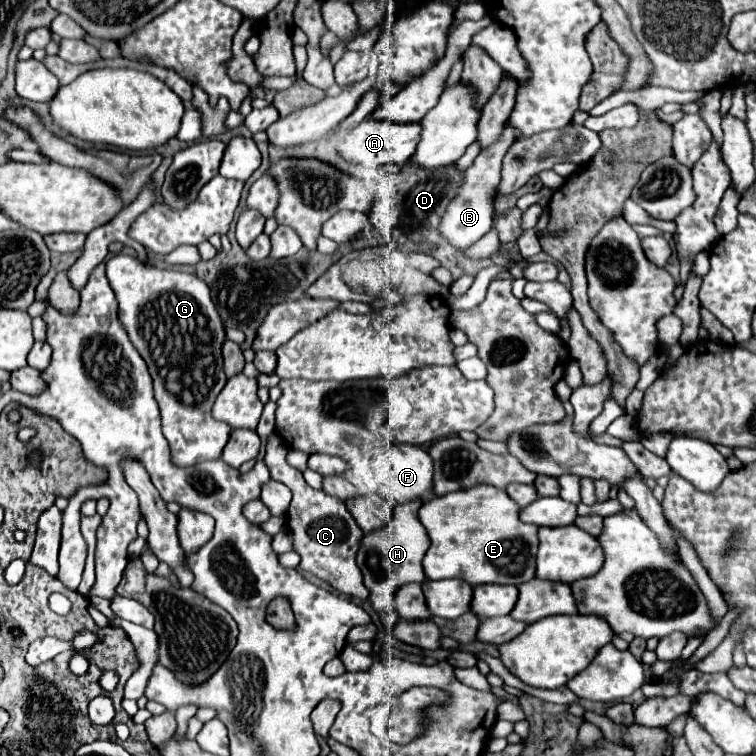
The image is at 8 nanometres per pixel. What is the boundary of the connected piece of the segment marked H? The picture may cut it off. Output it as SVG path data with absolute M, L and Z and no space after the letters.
M396 505L392 521L384 529L376 533L368 533L362 539L362 545L358 551L358 567L362 571L364 585L370 591L368 599L380 615L396 611L392 605L392 599L402 585L424 581L422 557L428 551L430 539L418 519L418 509L420 509L418 505Z

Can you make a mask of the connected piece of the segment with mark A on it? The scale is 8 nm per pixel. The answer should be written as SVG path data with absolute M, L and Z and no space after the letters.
M364 119L358 127L354 127L350 133L346 133L338 143L338 153L354 163L360 163L364 167L372 165L386 165L386 163L398 163L404 165L412 153L416 151L420 143L420 123L392 123L392 121L378 121L378 119Z

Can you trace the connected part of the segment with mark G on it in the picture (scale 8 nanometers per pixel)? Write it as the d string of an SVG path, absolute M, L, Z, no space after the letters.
M118 253L106 261L106 277L118 301L118 321L126 329L132 345L142 355L148 371L154 379L154 397L162 413L162 433L172 449L172 461L180 467L220 458L224 443L230 437L230 427L216 423L210 415L214 399L226 385L222 371L222 343L226 341L224 323L210 297L208 285L190 273L160 269L150 263L138 261L138 257Z

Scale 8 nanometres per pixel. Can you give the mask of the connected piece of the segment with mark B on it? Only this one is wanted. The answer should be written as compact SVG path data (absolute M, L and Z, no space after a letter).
M506 121L504 123L504 133L496 141L496 145L490 145L490 147L482 149L480 155L476 157L476 161L464 171L464 185L460 185L460 193L458 193L456 201L452 201L452 205L448 205L446 215L440 223L442 237L446 237L456 249L462 249L462 251L468 249L470 245L474 245L482 235L486 235L492 229L494 207L492 207L490 199L494 197L496 185L500 183L502 157L506 155L506 151L512 147L512 143L518 137L520 137L520 131L510 121Z

